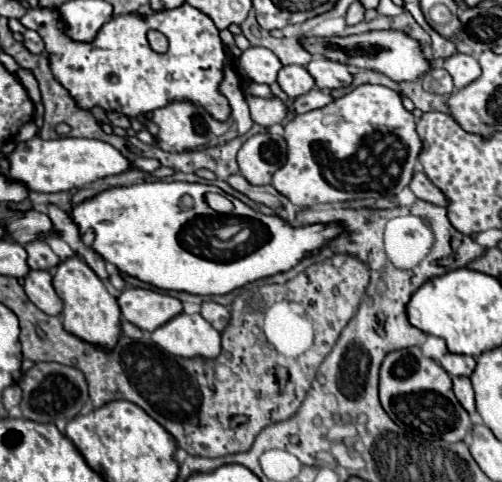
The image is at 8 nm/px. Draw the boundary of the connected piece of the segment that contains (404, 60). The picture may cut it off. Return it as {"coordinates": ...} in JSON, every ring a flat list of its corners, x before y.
{"coordinates":[[368,31,348,37,302,37,302,47,310,51,312,57,326,57,344,65,370,69,390,77,392,81,420,81,424,73,430,71,430,61,422,53,422,45,416,39,410,39,404,31]]}

